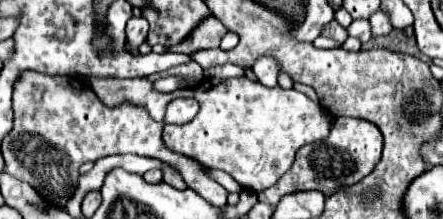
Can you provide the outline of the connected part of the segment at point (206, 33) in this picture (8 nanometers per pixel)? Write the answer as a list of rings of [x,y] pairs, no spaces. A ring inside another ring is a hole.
[[[208,16],[208,20],[204,20],[204,24],[200,24],[200,28],[192,32],[192,36],[188,36],[188,40],[182,40],[176,46],[168,46],[166,52],[180,52],[180,54],[192,56],[192,52],[198,52],[198,50],[218,48],[226,32],[228,28],[224,28],[216,16]]]

